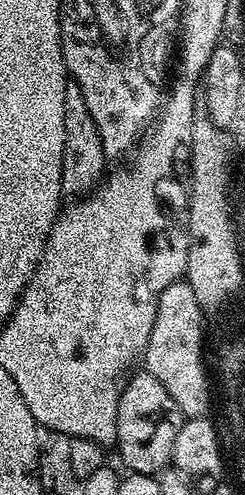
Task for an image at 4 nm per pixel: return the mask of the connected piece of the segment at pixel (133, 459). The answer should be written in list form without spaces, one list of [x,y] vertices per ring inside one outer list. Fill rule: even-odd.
[[[146,371],[133,372],[124,384],[122,395],[118,399],[116,416],[116,439],[114,449],[120,452],[120,461],[125,470],[134,473],[159,474],[160,470],[169,468],[174,439],[185,423],[185,415],[170,399],[166,387]]]

